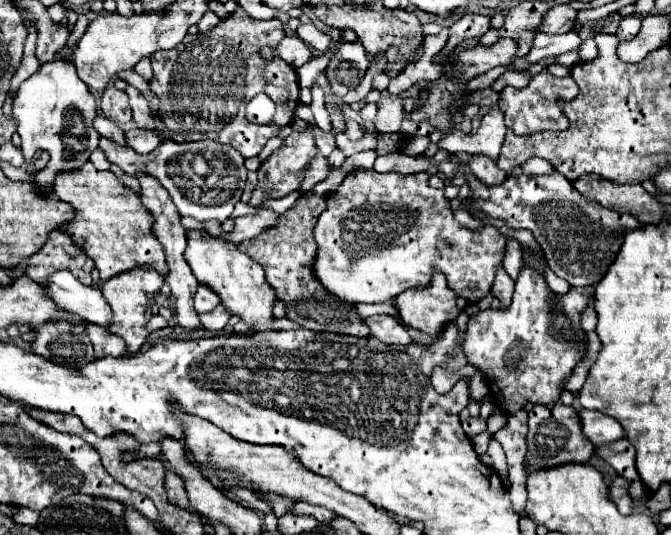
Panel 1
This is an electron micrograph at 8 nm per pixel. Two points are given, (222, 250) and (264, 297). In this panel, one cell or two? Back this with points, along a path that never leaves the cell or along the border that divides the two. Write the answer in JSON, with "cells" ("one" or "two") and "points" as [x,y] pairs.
{"cells":"one","points":[[230,282]]}

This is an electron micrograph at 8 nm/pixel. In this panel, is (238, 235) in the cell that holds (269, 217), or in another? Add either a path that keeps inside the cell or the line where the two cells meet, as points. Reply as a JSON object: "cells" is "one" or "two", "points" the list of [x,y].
{"cells":"one","points":[[253,226]]}

